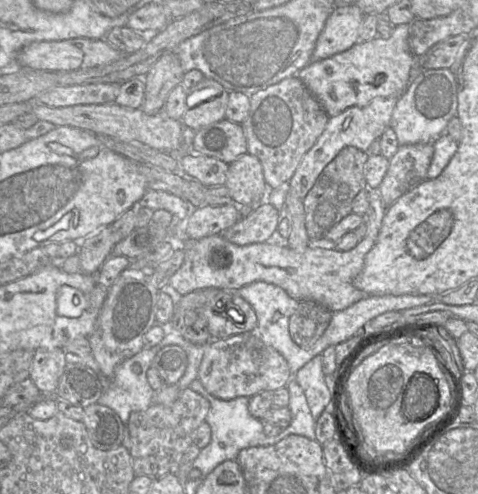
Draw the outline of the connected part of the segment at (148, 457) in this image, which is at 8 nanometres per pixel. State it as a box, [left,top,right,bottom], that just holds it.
[128,388,209,478]

